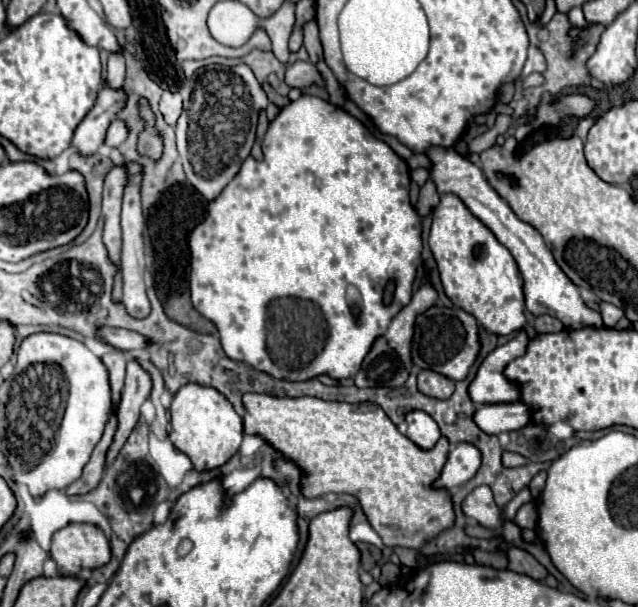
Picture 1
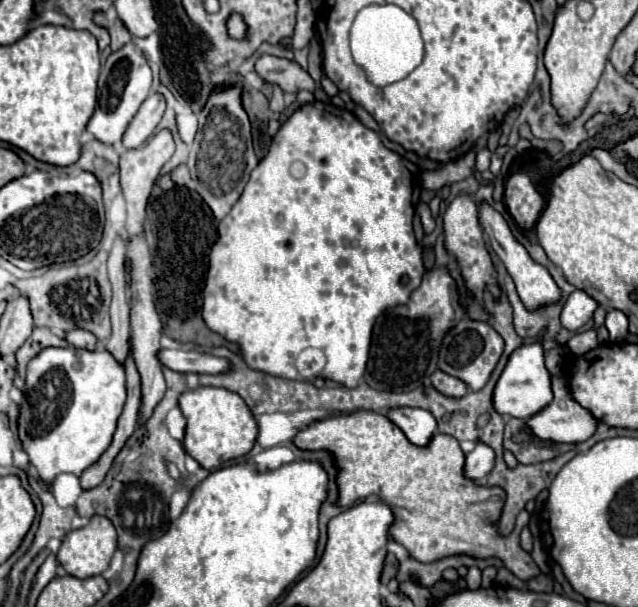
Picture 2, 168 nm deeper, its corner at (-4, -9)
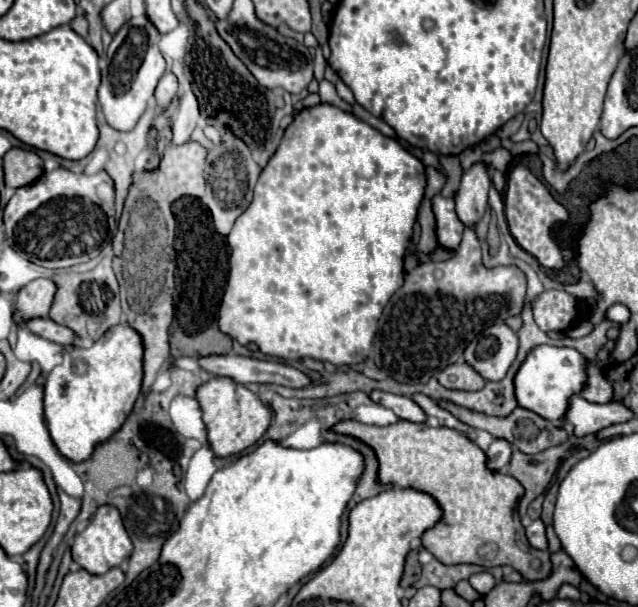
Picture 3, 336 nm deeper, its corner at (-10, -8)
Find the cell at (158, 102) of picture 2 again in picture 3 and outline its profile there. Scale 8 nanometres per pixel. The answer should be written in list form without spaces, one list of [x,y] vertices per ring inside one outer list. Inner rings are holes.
[[[166,73],[166,75],[160,79],[160,83],[158,83],[158,87],[156,87],[156,93],[154,93],[156,107],[158,107],[160,113],[164,113],[164,111],[168,109],[168,105],[170,105],[170,101],[174,99],[176,91],[178,91],[178,81],[176,81],[176,77],[174,77],[172,73]]]

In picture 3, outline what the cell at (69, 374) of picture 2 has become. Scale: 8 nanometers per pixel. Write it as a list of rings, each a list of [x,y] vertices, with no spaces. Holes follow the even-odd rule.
[[[128,323],[112,327],[88,349],[78,347],[64,353],[62,363],[48,373],[44,383],[44,417],[56,449],[72,463],[86,461],[94,453],[96,445],[108,441],[108,437],[112,437],[120,429],[120,425],[124,425],[124,417],[128,417],[140,395],[140,385],[142,385],[142,341],[140,335],[134,329],[130,329]]]

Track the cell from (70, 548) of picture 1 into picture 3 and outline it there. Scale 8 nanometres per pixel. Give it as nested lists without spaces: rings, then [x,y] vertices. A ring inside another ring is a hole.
[[[112,505],[98,507],[90,525],[82,533],[76,533],[72,543],[72,559],[92,575],[102,575],[108,569],[118,567],[130,553],[132,553],[132,541],[122,525],[122,517],[118,509]]]

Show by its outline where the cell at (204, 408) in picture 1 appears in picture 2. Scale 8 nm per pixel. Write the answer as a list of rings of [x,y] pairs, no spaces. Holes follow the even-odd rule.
[[[200,386],[196,390],[186,390],[180,396],[180,410],[186,416],[186,450],[198,460],[206,470],[218,468],[222,462],[244,456],[252,450],[258,434],[256,420],[246,406],[246,402],[226,388]]]

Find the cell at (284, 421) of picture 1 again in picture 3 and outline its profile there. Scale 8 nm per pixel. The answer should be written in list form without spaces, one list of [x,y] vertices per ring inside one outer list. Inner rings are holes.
[[[352,419],[336,423],[332,427],[332,431],[360,439],[364,445],[374,449],[374,453],[378,457],[378,483],[380,485],[400,485],[400,487],[424,491],[438,501],[438,505],[442,509],[442,517],[432,529],[424,531],[422,547],[428,549],[440,563],[444,563],[444,565],[476,563],[476,565],[484,565],[484,567],[510,565],[528,581],[538,581],[538,579],[544,579],[550,575],[550,569],[552,569],[550,555],[546,551],[538,551],[528,545],[528,539],[524,535],[524,527],[522,527],[518,513],[516,513],[518,499],[524,493],[522,485],[510,475],[502,475],[498,471],[486,469],[484,451],[476,443],[472,443],[466,435],[462,435],[460,431],[454,431],[448,427],[434,429],[434,427],[428,427],[426,423],[408,423],[408,421],[398,421],[398,423],[386,425],[386,427],[376,427],[376,425],[364,425],[364,423],[352,421]],[[484,545],[496,547],[494,557],[492,555],[490,555],[490,559],[480,557],[478,551]],[[534,559],[540,561],[540,567],[532,567]]]

